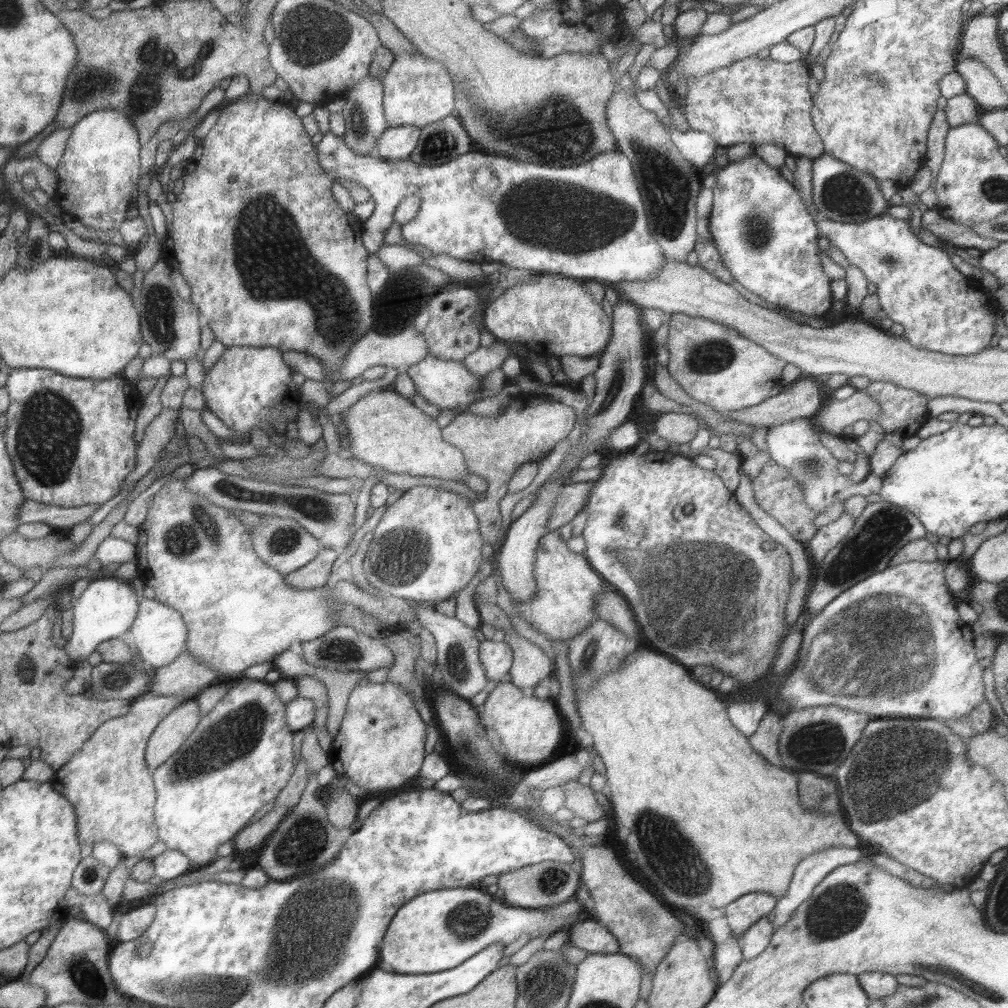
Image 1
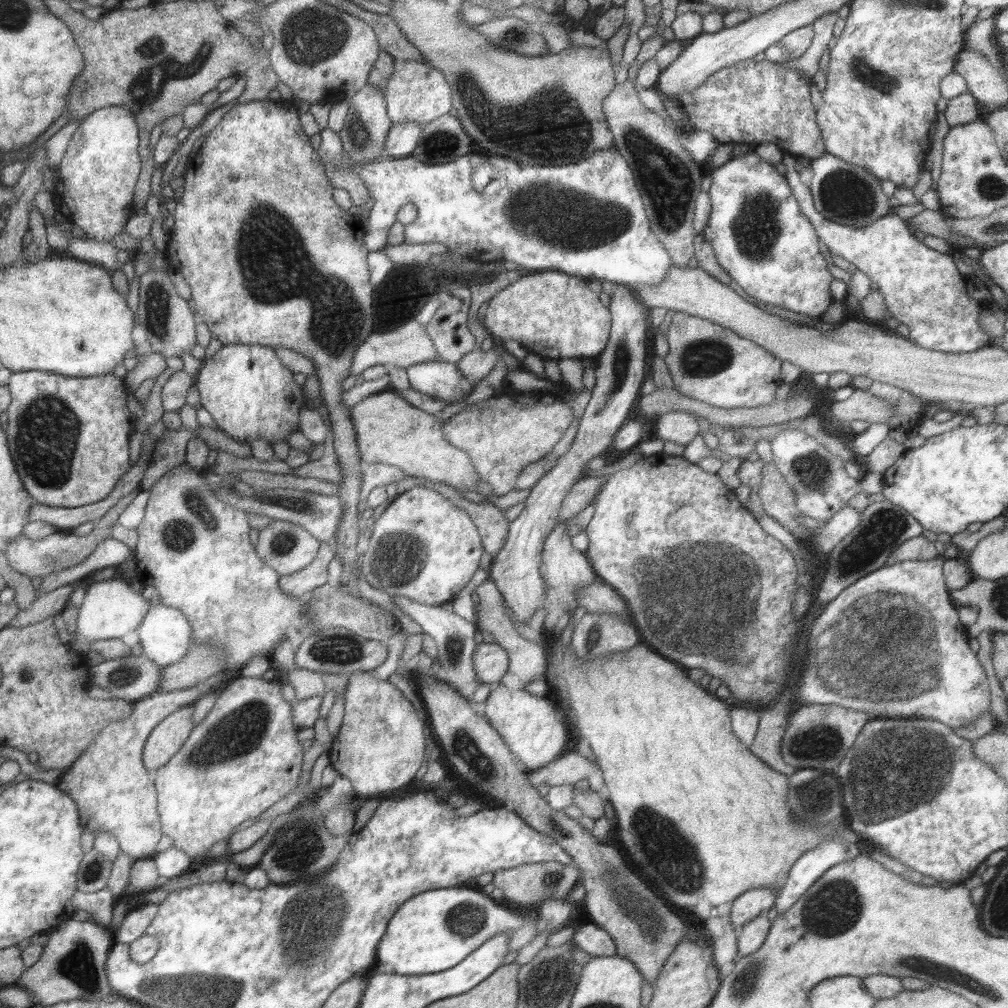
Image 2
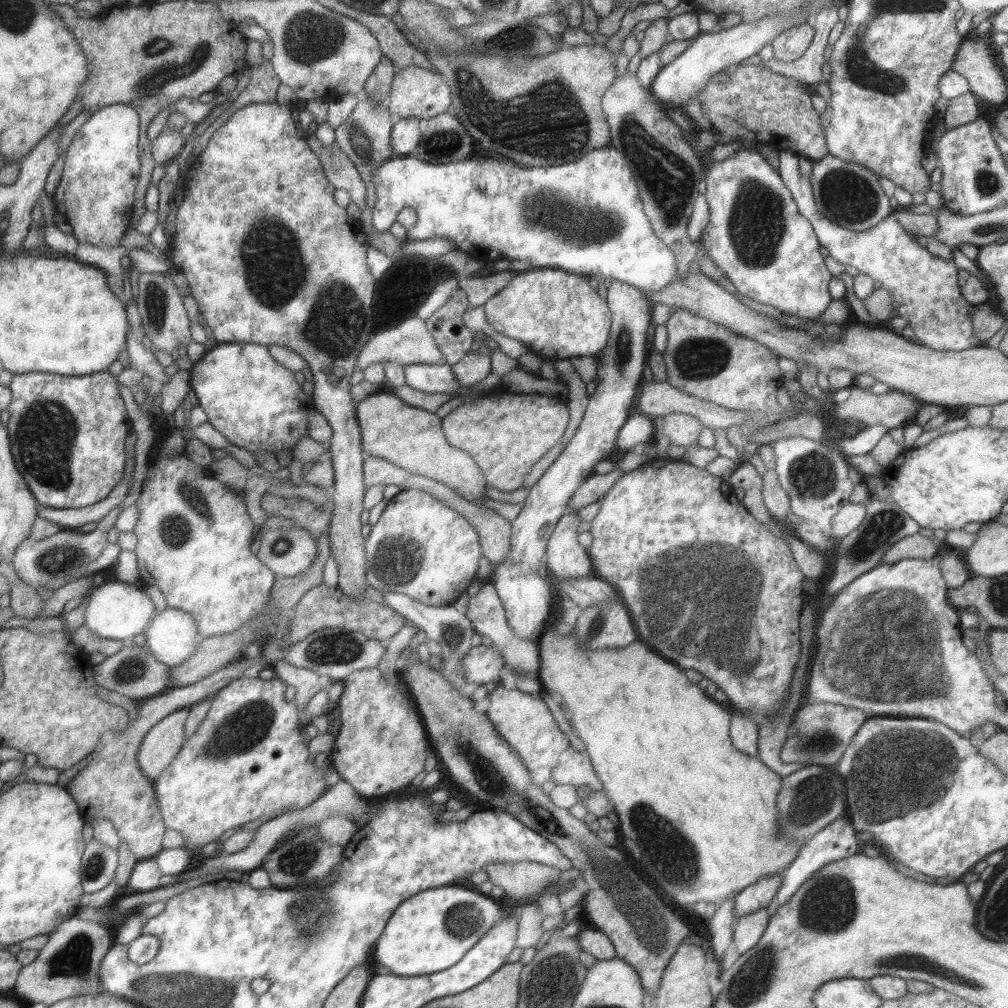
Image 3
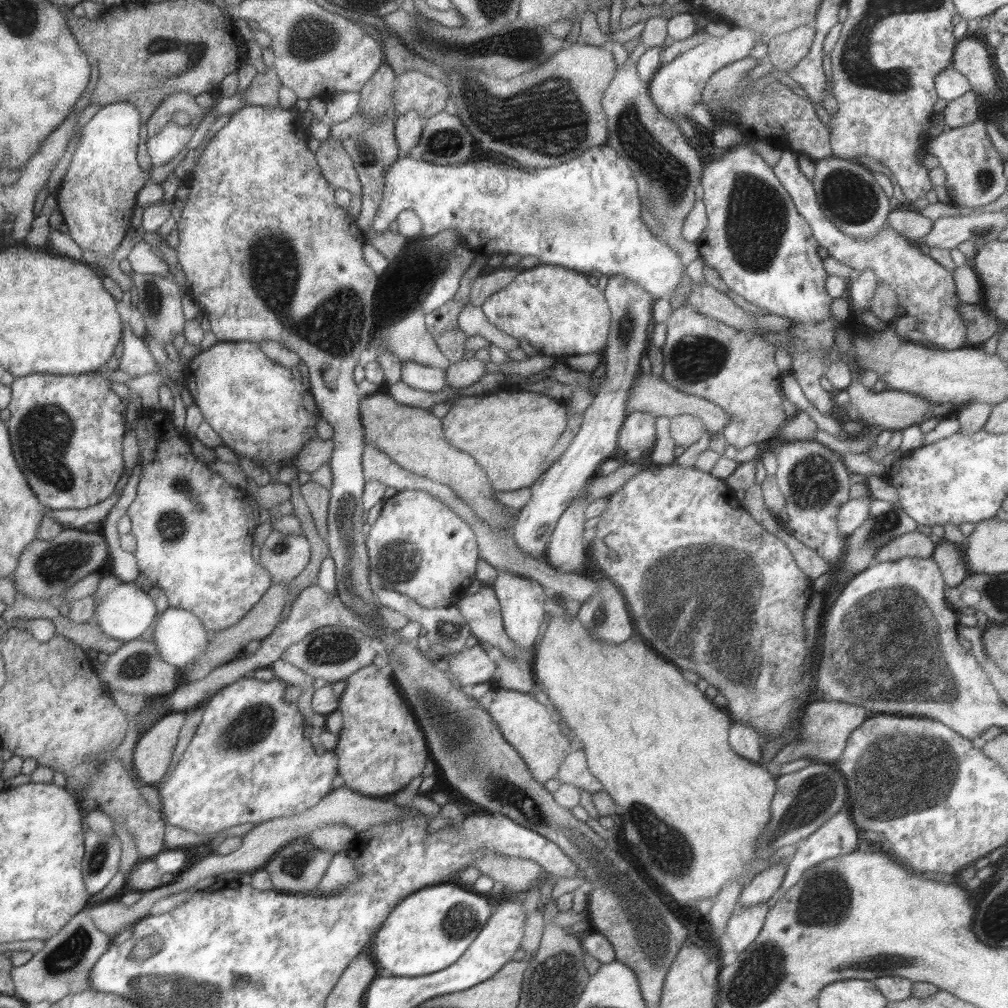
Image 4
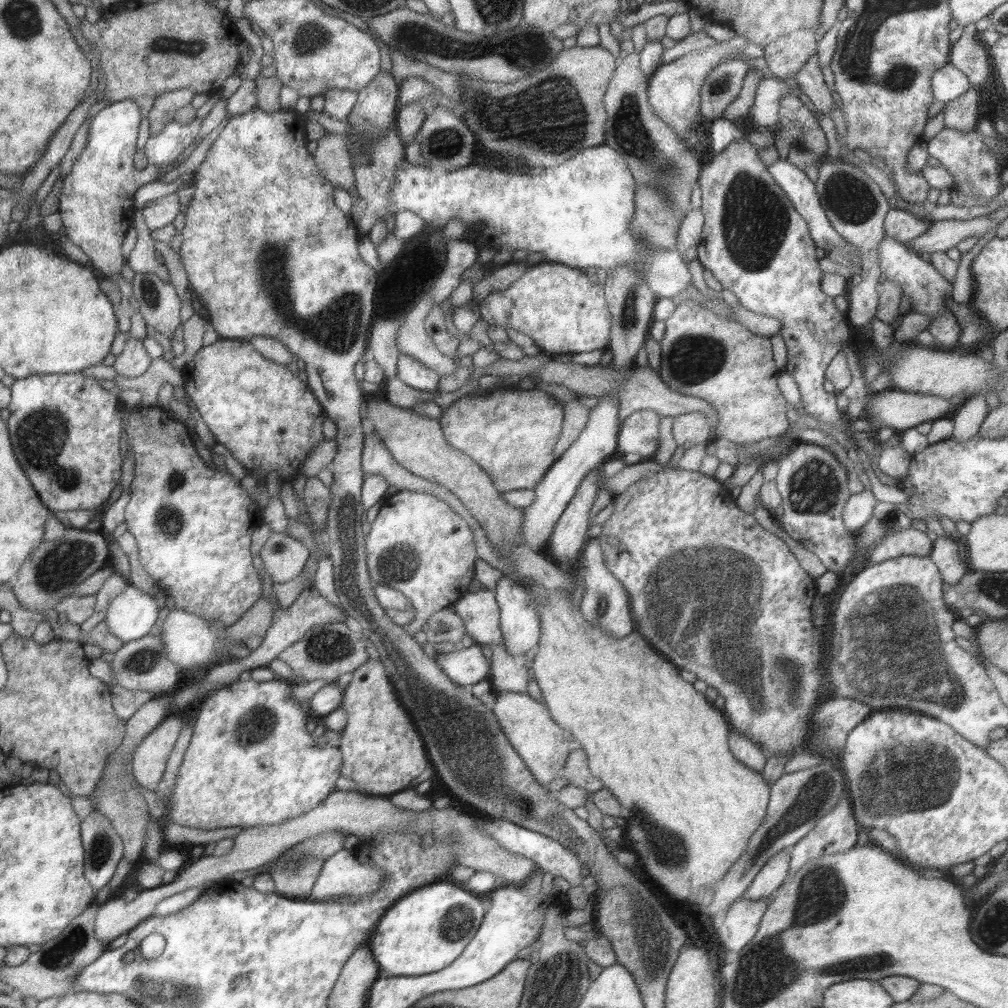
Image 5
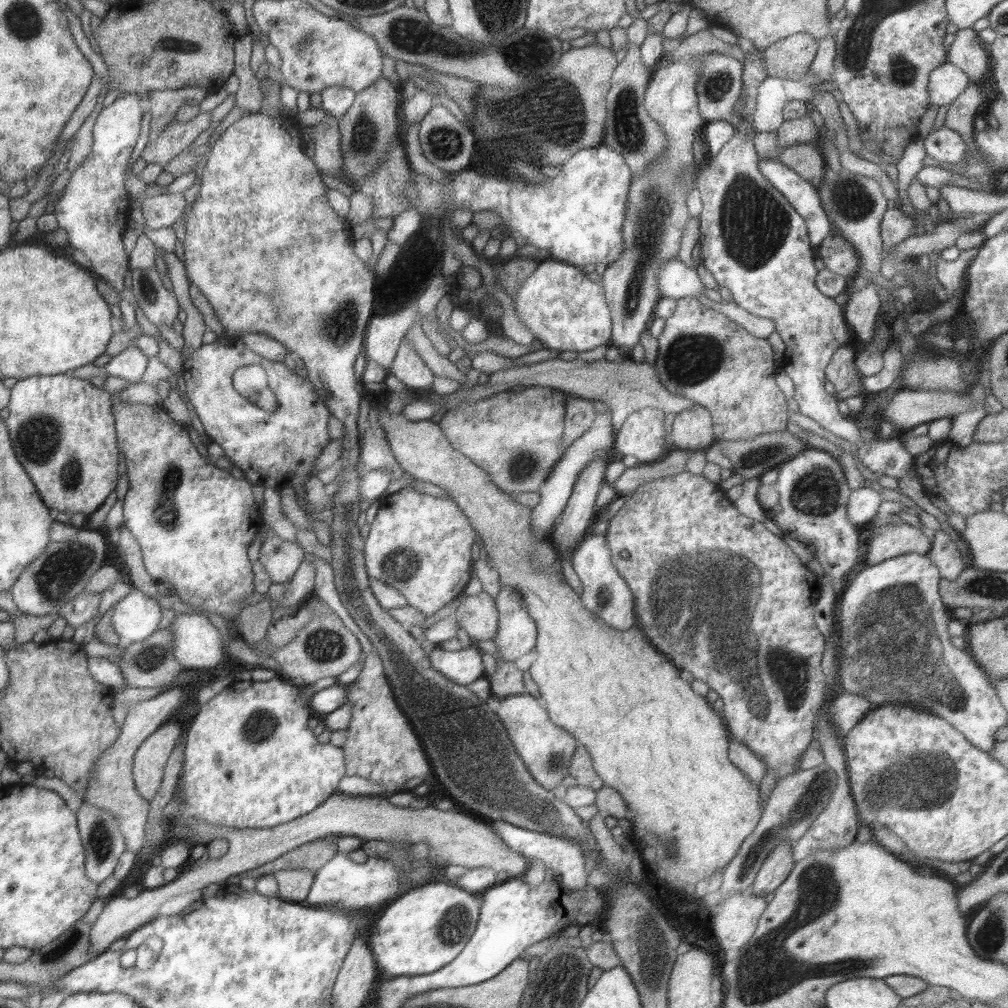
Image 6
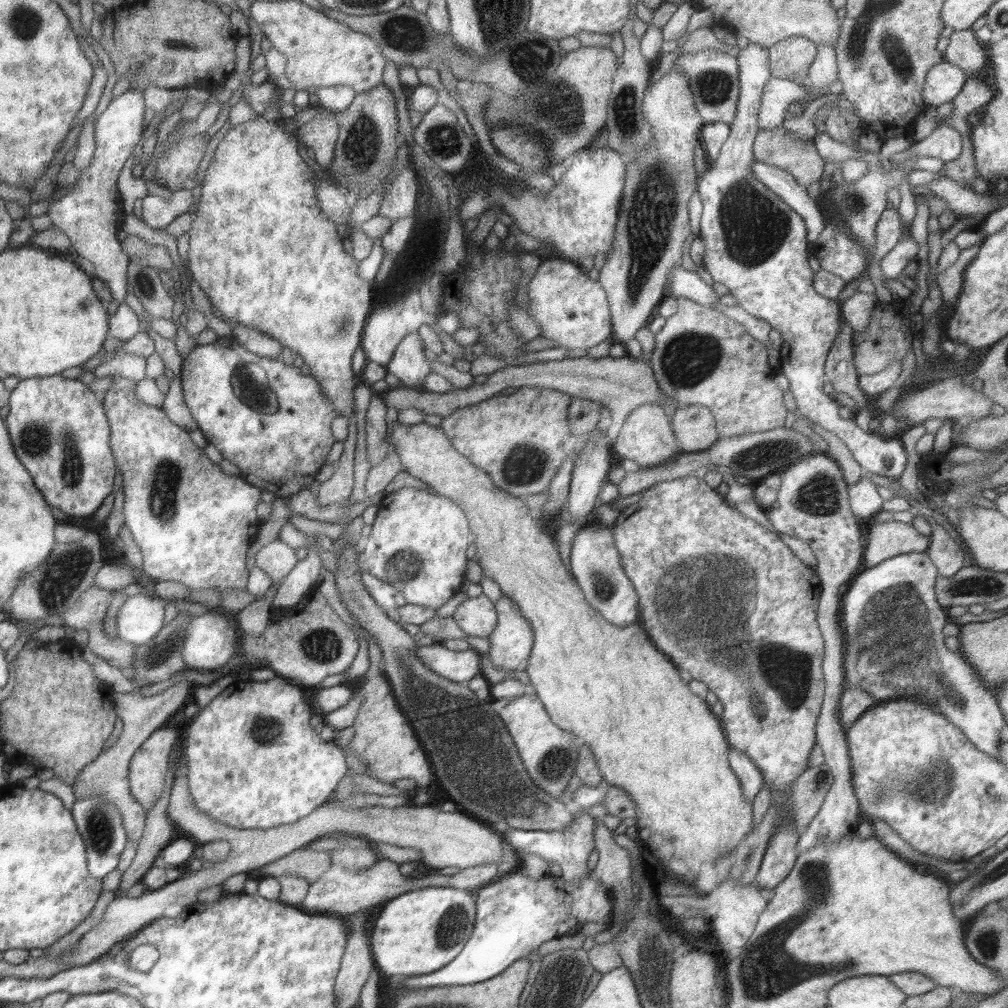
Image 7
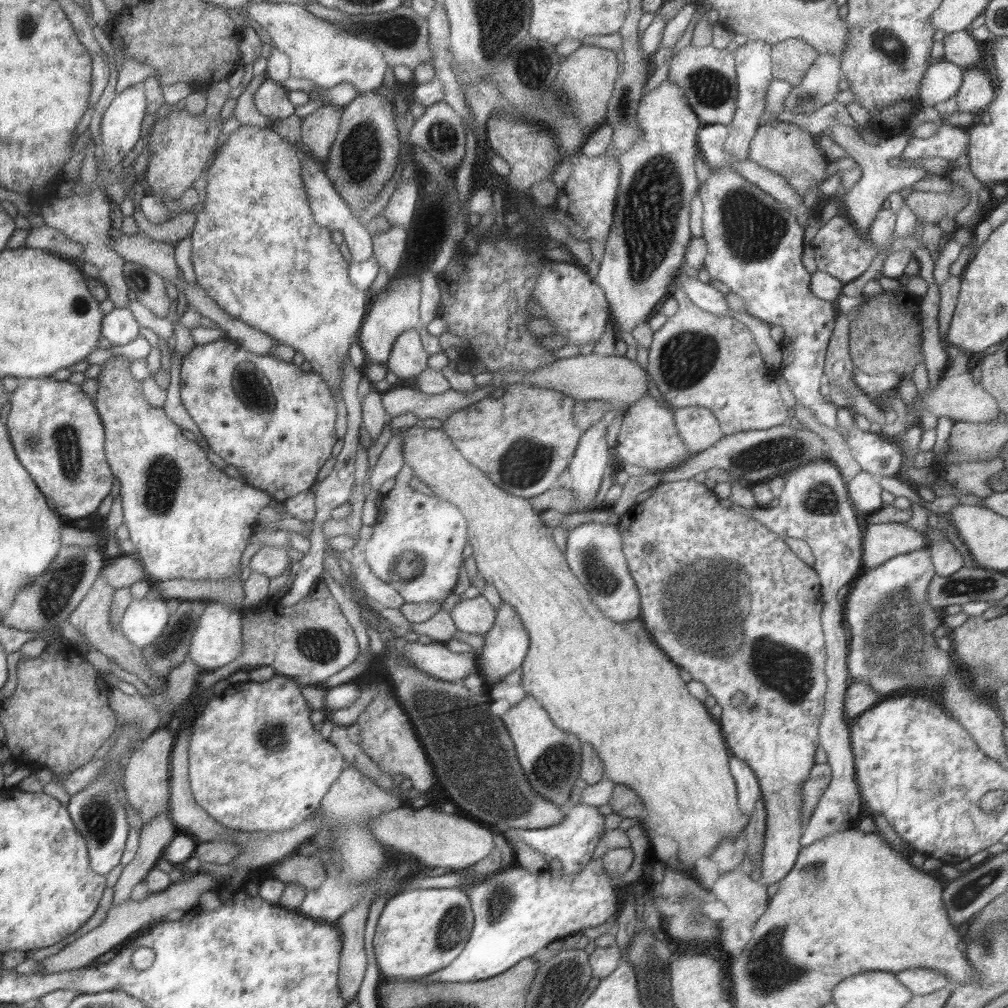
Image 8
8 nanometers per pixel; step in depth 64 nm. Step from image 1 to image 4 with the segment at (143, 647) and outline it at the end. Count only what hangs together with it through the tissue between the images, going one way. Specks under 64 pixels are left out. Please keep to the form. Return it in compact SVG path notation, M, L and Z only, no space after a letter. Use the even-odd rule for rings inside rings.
M168 607L156 623L152 642L164 662L181 669L204 653L211 636L192 611Z

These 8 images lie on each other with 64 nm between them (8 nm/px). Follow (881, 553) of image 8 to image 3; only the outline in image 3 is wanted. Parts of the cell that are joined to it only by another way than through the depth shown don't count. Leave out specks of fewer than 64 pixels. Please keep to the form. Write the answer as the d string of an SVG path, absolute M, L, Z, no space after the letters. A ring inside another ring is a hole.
M920 533L912 534L899 540L888 552L884 552L883 563L891 564L905 559L935 559L939 548L934 541Z

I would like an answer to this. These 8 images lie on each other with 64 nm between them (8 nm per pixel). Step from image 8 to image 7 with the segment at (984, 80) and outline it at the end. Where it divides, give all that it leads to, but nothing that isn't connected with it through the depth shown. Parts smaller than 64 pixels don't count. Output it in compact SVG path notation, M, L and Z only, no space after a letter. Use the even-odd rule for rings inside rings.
M970 74L968 81L964 84L960 94L954 98L954 109L952 113L943 120L948 126L960 132L962 136L962 152L956 160L946 162L942 171L956 183L972 189L972 182L976 177L975 158L973 155L973 144L971 140L971 125L968 123L968 114L985 108L994 96L992 90L978 79L978 75Z

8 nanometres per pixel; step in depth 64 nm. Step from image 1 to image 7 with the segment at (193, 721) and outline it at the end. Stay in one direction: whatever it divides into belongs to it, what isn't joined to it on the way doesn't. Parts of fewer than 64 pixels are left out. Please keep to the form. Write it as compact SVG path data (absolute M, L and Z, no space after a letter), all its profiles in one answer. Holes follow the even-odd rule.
M169 723L168 725L161 726L156 732L153 732L150 738L147 738L144 744L136 750L134 756L132 756L132 762L130 762L128 770L128 781L130 781L132 797L140 802L140 805L144 806L146 814L152 810L152 805L160 799L160 795L164 792L164 783L166 783L166 773L168 773L168 769L170 768L171 755L175 753L176 778L174 778L168 802L168 818L176 826L185 830L189 838L192 838L195 842L224 841L224 830L229 826L226 823L210 818L202 810L198 810L194 806L194 801L192 800L192 796L190 796L190 786L188 786L188 756L185 754L186 747L176 746L174 750L174 744L178 742L178 736L180 736L180 730L173 723Z

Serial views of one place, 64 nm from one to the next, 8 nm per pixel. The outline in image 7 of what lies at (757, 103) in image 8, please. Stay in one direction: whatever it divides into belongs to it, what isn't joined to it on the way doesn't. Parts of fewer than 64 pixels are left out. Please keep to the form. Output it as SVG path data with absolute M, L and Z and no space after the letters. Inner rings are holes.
M749 43L740 49L738 56L739 82L741 92L737 102L737 112L734 122L730 124L730 134L723 144L716 162L710 163L706 173L698 178L696 191L703 202L701 215L701 230L699 237L704 241L705 253L702 266L708 270L715 282L720 282L730 289L730 292L746 312L756 318L768 322L778 329L784 345L780 348L782 358L780 372L790 381L789 390L798 406L796 412L808 416L810 421L833 433L852 452L854 459L861 465L865 475L888 476L898 479L907 468L908 456L901 440L885 436L880 431L864 432L852 419L840 416L840 404L833 395L824 393L822 386L826 380L825 362L834 340L838 338L838 330L842 328L843 316L840 302L837 299L823 297L816 292L813 285L814 271L808 265L810 242L807 237L807 226L803 218L786 204L780 195L774 193L768 185L754 176L750 166L754 164L754 141L759 132L758 113L762 105L762 92L766 82L771 80L768 47Z

